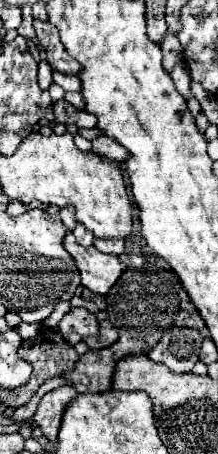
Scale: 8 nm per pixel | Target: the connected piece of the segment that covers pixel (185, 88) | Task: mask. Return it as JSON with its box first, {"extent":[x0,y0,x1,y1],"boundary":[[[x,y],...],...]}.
{"extent":[170,61,193,101],"boundary":[[[182,61],[177,64],[171,70],[170,75],[173,78],[173,82],[175,82],[176,90],[179,90],[179,93],[188,101],[193,95],[190,89],[191,78],[187,63]]]}

